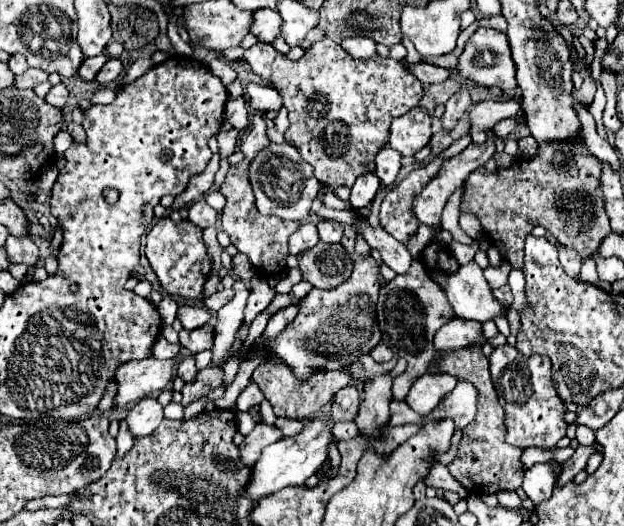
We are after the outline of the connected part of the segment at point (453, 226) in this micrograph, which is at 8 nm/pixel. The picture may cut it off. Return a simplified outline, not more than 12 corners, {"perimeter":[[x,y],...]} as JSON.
{"perimeter":[[464,186],[448,199],[441,227],[453,240],[470,245],[471,239],[460,227],[460,203]]}

